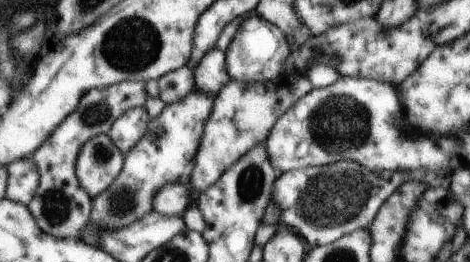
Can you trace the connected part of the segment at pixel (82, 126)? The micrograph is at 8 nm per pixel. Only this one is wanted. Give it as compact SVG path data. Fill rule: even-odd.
M122 81L103 88L88 90L76 108L52 132L46 143L43 143L32 155L39 171L39 186L30 203L27 205L34 216L36 224L47 236L78 237L89 222L92 211L92 198L80 185L75 172L75 163L80 148L98 134L107 134L112 124L124 112L132 108L144 108L147 87L143 81Z

